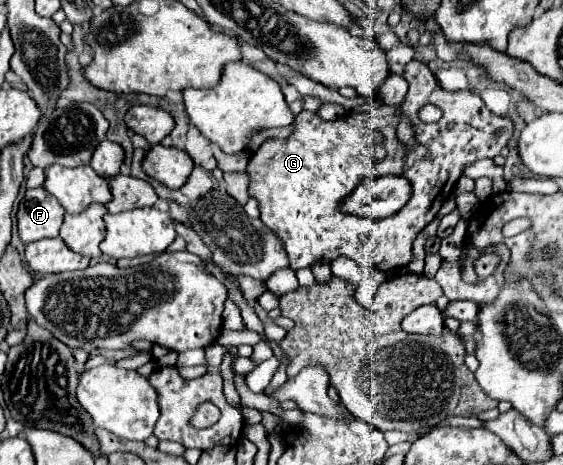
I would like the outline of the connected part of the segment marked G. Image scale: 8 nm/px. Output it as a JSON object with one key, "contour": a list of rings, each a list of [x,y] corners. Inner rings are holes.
{"contour":[[[411,60],[409,64],[391,64],[391,72],[403,76],[409,82],[409,92],[401,106],[389,106],[383,102],[379,106],[373,106],[367,112],[351,112],[337,120],[323,120],[315,112],[303,110],[293,122],[295,130],[285,140],[279,140],[279,138],[265,140],[247,164],[247,172],[251,178],[249,194],[259,200],[261,220],[283,240],[293,270],[311,266],[321,256],[327,260],[333,260],[337,256],[349,256],[359,266],[365,266],[365,268],[375,266],[381,270],[393,270],[399,266],[407,266],[413,260],[413,242],[415,242],[417,234],[437,216],[445,198],[451,196],[459,176],[462,176],[463,168],[483,158],[494,158],[509,144],[509,140],[513,136],[515,126],[509,116],[499,116],[499,114],[493,114],[491,110],[487,110],[487,106],[483,104],[479,94],[475,94],[469,88],[455,90],[455,92],[441,88],[435,74],[429,70],[429,66],[425,62]],[[423,104],[439,106],[443,110],[443,118],[435,124],[421,122],[417,112]],[[401,120],[409,120],[409,124],[413,128],[415,144],[405,144],[397,138],[397,126]],[[449,122],[455,122],[455,128],[449,128],[447,126]],[[499,128],[503,128],[505,132],[501,132],[501,136],[493,136],[495,130],[499,130]],[[371,130],[379,130],[385,136],[387,156],[377,164],[371,164],[367,150],[363,148],[363,136],[369,134]],[[371,174],[373,176],[383,176],[383,174],[405,176],[407,180],[411,180],[411,186],[413,186],[411,200],[395,216],[381,218],[381,220],[359,218],[359,216],[341,212],[343,200],[357,188],[357,184],[363,178],[367,178]]]}

